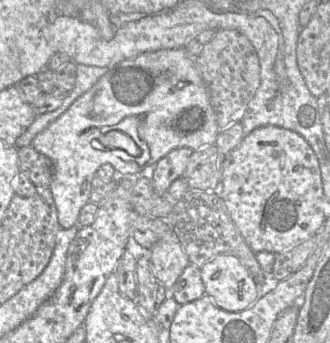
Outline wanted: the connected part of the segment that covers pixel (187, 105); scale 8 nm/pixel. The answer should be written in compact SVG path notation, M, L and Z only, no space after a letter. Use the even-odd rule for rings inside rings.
M184 48L164 49L142 53L110 68L88 92L36 135L32 147L49 158L53 164L53 178L49 189L56 205L59 224L62 229L69 229L78 223L81 209L90 201L91 183L102 165L110 164L116 170L117 176L139 177L144 168L154 166L174 149L197 150L215 144L218 132L219 127L210 104L209 92L196 60ZM110 131L121 131L128 135L142 154L133 157L122 149L106 149L98 138Z

